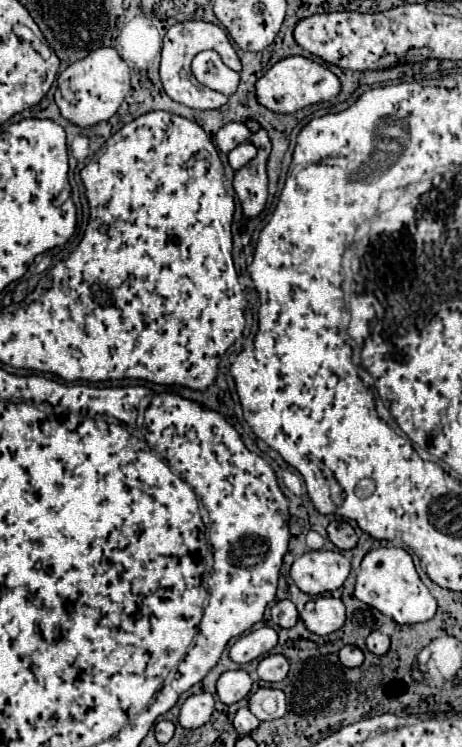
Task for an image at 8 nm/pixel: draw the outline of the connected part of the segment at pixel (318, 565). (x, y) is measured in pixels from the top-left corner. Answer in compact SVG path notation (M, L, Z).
M318 549L300 555L292 567L290 577L308 595L322 595L342 587L350 573L350 559L340 551Z

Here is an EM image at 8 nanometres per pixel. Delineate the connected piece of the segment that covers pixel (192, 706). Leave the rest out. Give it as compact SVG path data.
M210 693L190 695L180 709L180 725L186 729L198 729L210 721L214 711L214 697Z

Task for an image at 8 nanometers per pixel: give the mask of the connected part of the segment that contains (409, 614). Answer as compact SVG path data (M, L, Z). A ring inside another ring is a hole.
M378 547L364 555L362 569L356 575L356 591L354 595L384 613L386 617L394 619L400 625L422 623L434 617L436 613L436 599L430 595L428 587L420 581L412 557L402 547Z

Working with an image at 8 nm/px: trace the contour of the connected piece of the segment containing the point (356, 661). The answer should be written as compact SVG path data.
M346 645L340 649L340 663L344 667L360 667L362 661L364 661L364 655L356 645Z

